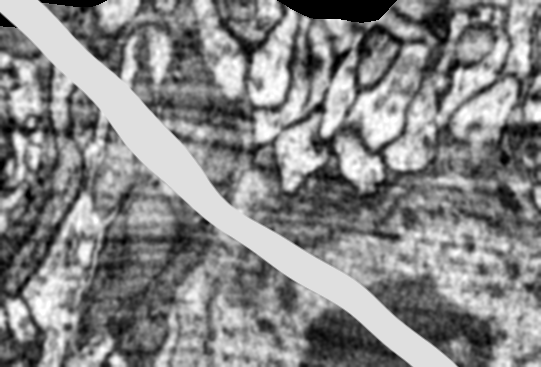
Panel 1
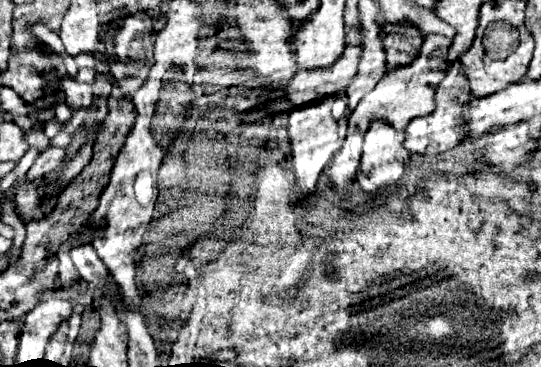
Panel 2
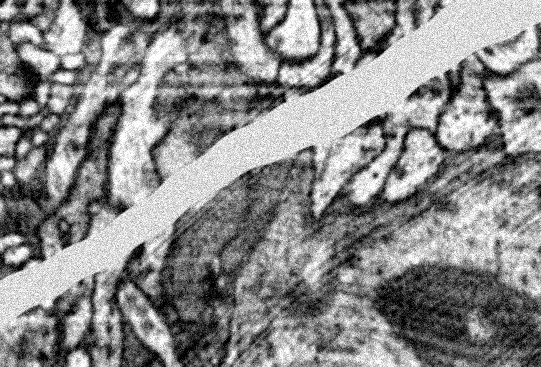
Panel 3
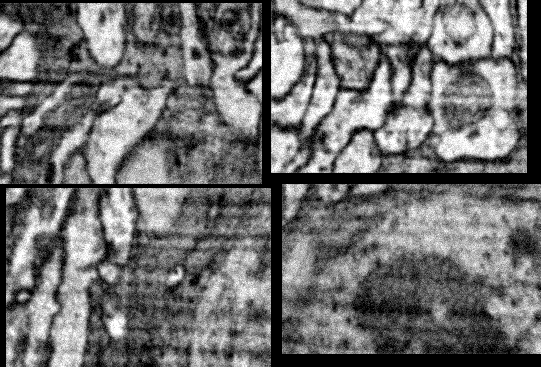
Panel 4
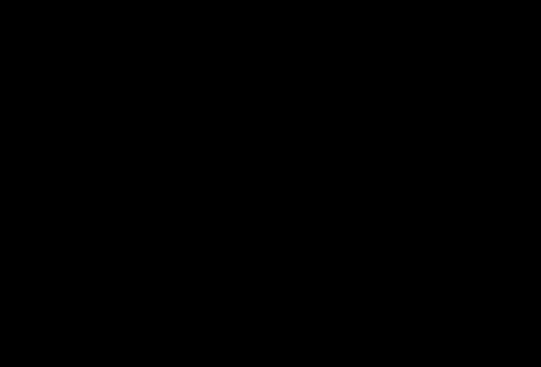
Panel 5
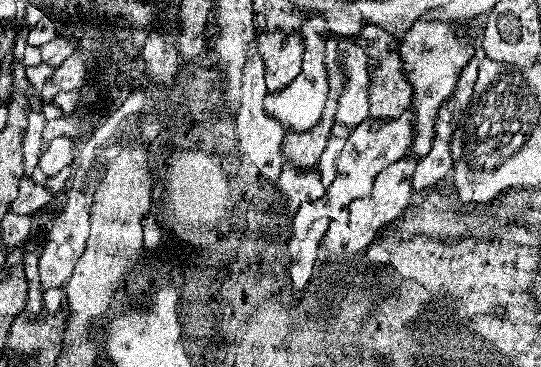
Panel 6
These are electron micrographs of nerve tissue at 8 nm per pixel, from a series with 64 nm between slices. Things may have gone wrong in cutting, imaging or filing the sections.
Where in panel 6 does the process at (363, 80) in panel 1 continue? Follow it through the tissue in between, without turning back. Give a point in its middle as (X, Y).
(390, 93)

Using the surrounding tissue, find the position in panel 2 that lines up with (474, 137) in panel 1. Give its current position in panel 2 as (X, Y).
(510, 123)

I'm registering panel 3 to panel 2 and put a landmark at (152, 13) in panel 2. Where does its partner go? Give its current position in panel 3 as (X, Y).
(143, 1)

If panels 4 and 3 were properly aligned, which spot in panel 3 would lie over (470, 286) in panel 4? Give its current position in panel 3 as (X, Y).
(509, 305)

